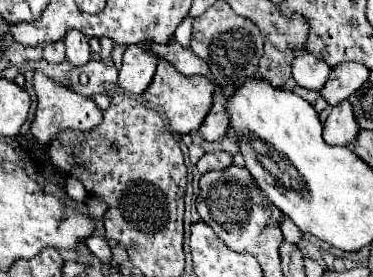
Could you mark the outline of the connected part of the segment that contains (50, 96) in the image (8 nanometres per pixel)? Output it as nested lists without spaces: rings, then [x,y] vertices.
[[[34,72],[34,92],[38,98],[38,106],[36,106],[36,116],[30,126],[30,132],[40,144],[48,144],[64,128],[92,130],[102,122],[102,110],[92,102],[92,98],[84,98],[84,96],[78,96],[76,92],[68,92],[66,86],[48,78],[42,72]]]

